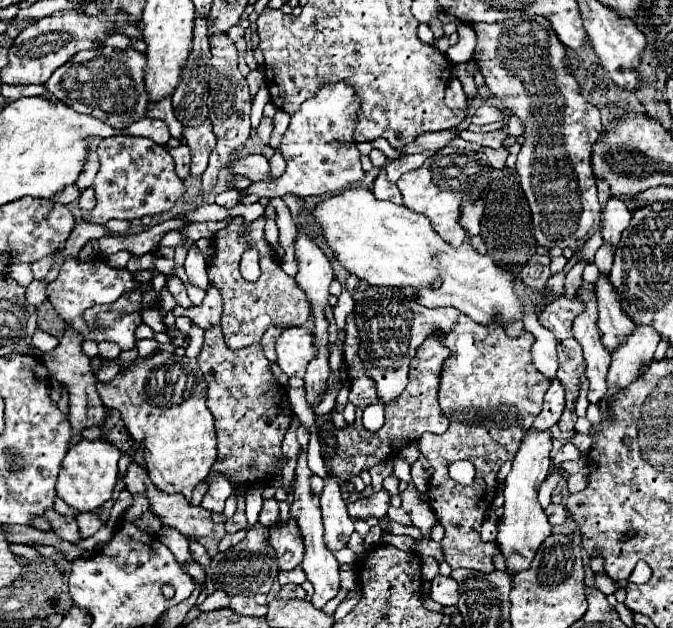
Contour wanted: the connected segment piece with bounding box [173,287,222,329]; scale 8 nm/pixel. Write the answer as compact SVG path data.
M210 287L200 307L183 309L183 307L177 305L173 309L173 314L175 317L190 317L202 329L212 329L212 327L220 325L220 315L222 315L222 297L220 297L220 291L216 287Z

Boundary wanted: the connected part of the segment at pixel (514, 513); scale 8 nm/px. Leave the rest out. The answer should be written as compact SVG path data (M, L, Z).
M530 427L524 435L524 441L520 443L520 449L512 461L512 471L508 473L504 481L504 515L498 529L498 547L502 555L506 557L506 571L518 573L530 567L534 553L542 545L542 541L552 535L552 525L546 519L544 509L538 503L538 489L542 481L548 477L550 471L550 451L552 451L552 433L550 429L538 431Z

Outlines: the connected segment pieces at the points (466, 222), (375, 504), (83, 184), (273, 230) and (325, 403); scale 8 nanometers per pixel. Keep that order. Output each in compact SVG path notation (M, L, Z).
M476 199L476 201L464 201L462 203L462 213L460 213L460 223L462 227L468 231L470 237L478 235L480 233L480 217L482 217L482 201Z
M380 489L378 493L358 499L358 501L350 501L348 503L348 515L352 519L368 519L368 517L378 517L382 519L386 515L390 507L390 493L386 489Z
M90 149L90 151L88 151L88 157L86 157L86 161L84 161L84 169L82 169L76 185L78 185L80 189L92 187L92 181L94 181L94 177L96 177L96 171L98 171L98 157L96 157L94 149Z
M266 207L266 229L264 229L264 235L266 235L266 239L268 239L268 243L274 247L274 245L278 245L278 235L280 235L280 231L278 231L278 227L276 227L276 221L274 221L274 217L270 217L270 213L274 213L274 207Z
M340 387L338 389L334 389L334 391L330 391L324 399L322 399L322 403L318 403L316 405L316 415L318 417L322 417L322 415L328 415L332 409L334 409L334 405L336 405L336 395L338 395L338 391L340 391Z

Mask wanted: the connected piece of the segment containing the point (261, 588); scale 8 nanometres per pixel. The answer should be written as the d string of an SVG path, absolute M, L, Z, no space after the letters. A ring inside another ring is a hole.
M264 525L250 527L246 539L242 539L240 543L236 543L230 549L218 553L212 559L210 569L212 569L214 587L224 591L228 597L236 597L236 595L254 597L258 593L268 593L276 575L278 575L276 553L268 543L268 527L264 527Z

